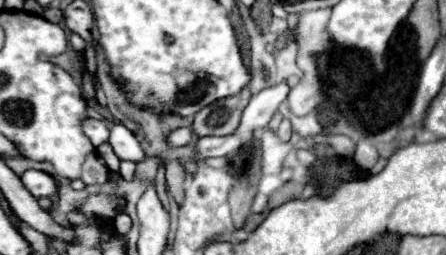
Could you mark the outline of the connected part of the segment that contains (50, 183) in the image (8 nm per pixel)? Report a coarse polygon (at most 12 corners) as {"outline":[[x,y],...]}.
{"outline":[[28,169],[22,175],[24,187],[34,197],[52,197],[54,179],[44,171]]}

